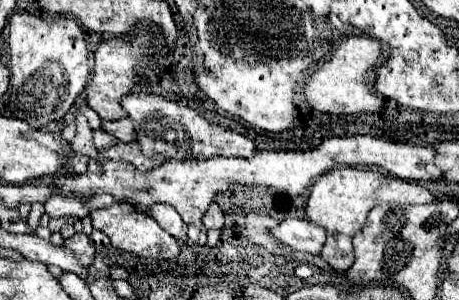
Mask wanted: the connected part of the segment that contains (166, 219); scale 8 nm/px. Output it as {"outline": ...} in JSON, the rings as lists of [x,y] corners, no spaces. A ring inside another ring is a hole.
{"outline":[[[153,204],[147,210],[143,210],[145,214],[149,214],[151,218],[157,220],[157,224],[167,230],[171,236],[175,236],[177,240],[187,242],[187,224],[181,220],[181,216],[177,214],[175,208],[167,206],[167,204]]]}

